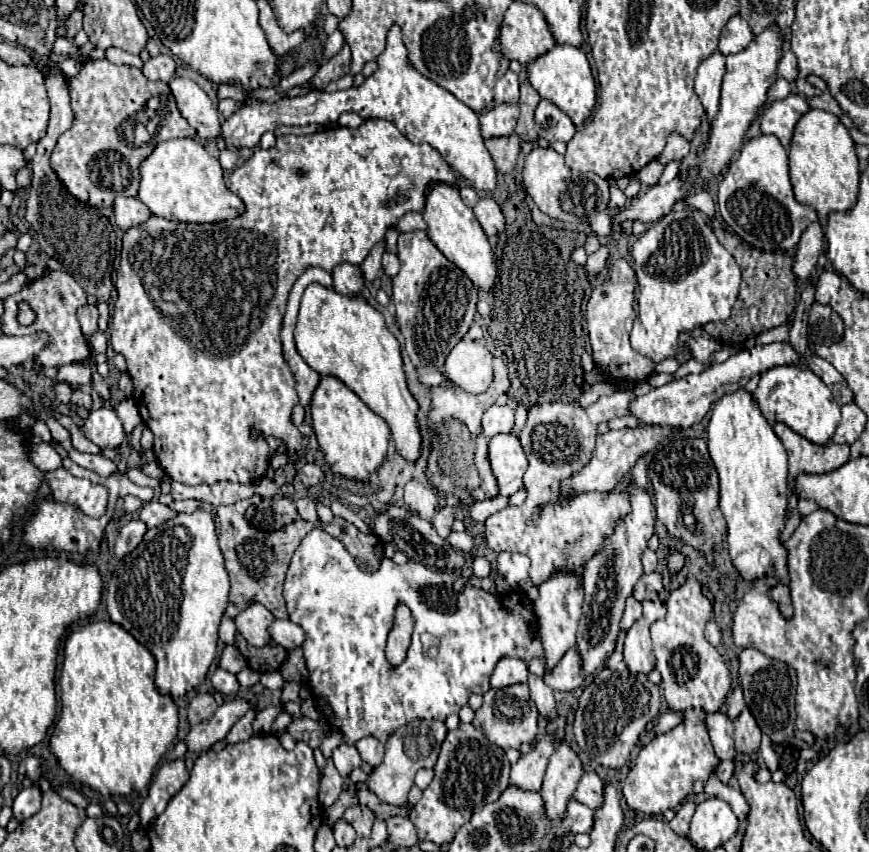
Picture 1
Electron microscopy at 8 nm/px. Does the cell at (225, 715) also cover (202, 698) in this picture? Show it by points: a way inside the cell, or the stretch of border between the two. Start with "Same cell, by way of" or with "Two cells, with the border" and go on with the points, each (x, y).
Two cells, with the border (191, 726), (211, 719), (218, 709), (219, 703)

